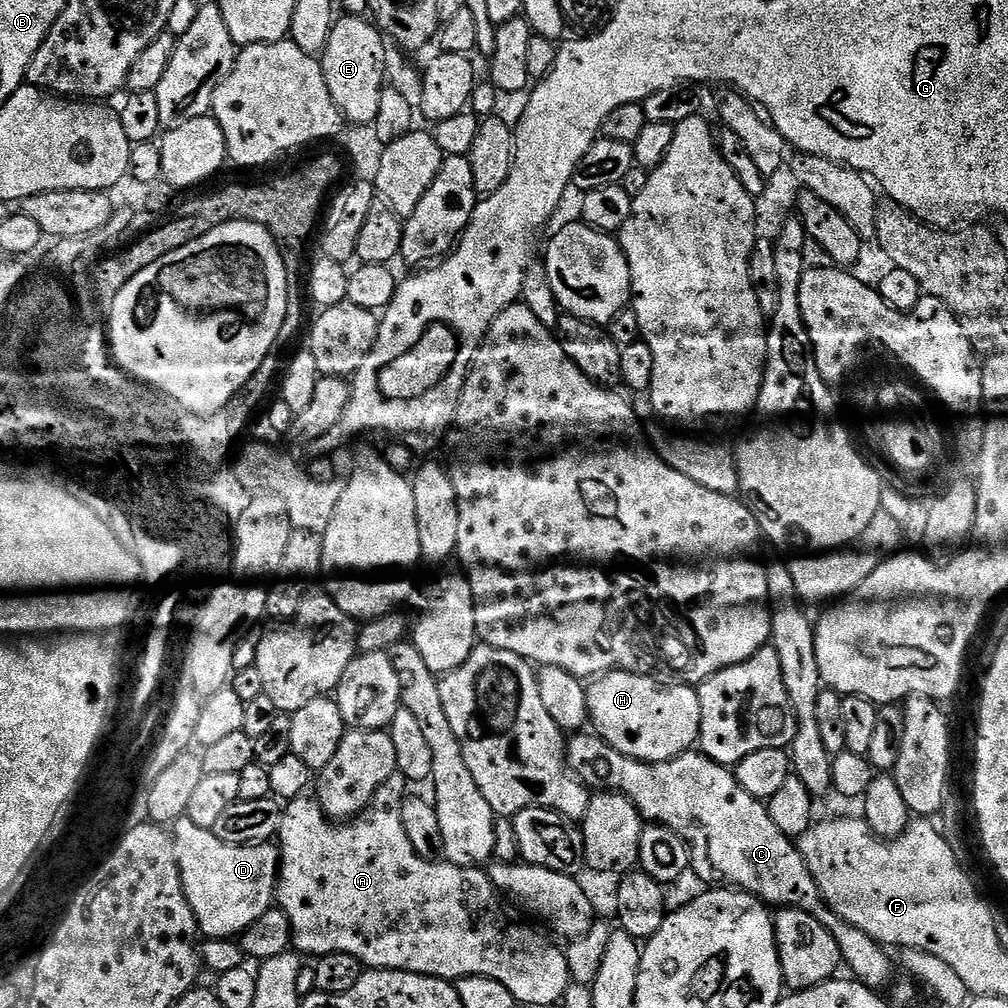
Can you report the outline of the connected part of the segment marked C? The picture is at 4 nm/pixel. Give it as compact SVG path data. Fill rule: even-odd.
M576 734L567 741L568 767L592 790L620 792L640 811L645 821L661 824L674 830L688 843L690 849L690 868L704 886L717 888L735 888L741 892L750 892L760 897L765 904L777 909L797 908L822 922L826 930L838 942L840 954L846 968L860 983L873 990L883 989L883 984L892 976L892 960L887 956L879 940L862 934L853 924L846 923L838 914L834 914L825 904L818 890L818 882L810 874L806 862L802 858L799 847L778 826L774 826L774 818L770 818L765 801L754 798L742 790L736 780L735 771L725 765L711 760L699 750L683 752L678 758L647 764L644 760L635 760L618 750L614 750L607 742L595 734Z

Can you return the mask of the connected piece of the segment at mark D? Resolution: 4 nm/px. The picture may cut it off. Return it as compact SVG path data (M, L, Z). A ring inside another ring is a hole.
M187 814L181 816L175 824L171 825L170 835L172 837L172 845L174 846L174 858L178 862L178 870L182 878L182 890L186 894L186 902L194 914L196 927L201 937L209 940L231 940L239 937L240 933L245 932L250 926L254 926L254 922L258 922L258 918L262 918L262 914L266 914L268 909L273 907L276 899L276 877L280 874L280 849L275 843L227 844L226 842L222 842L222 838L215 836L209 829L194 826L194 822L190 822Z

